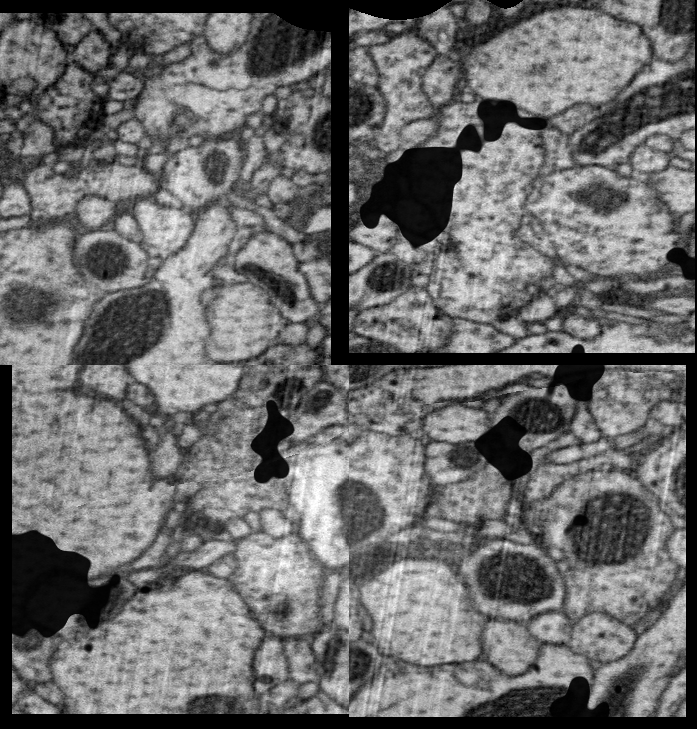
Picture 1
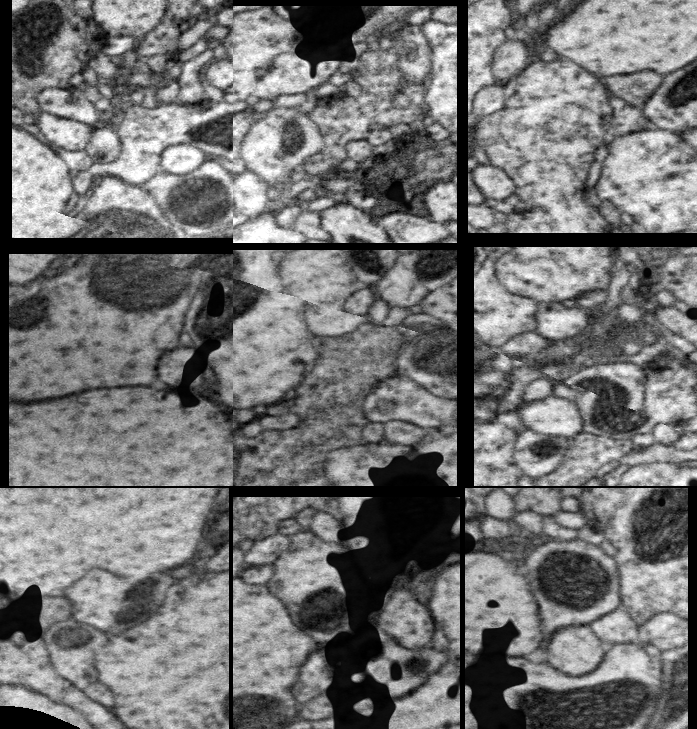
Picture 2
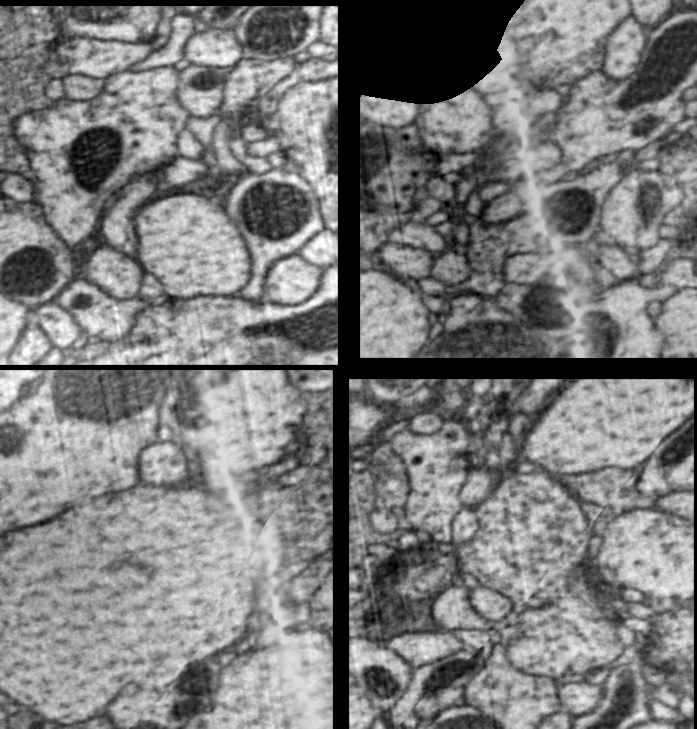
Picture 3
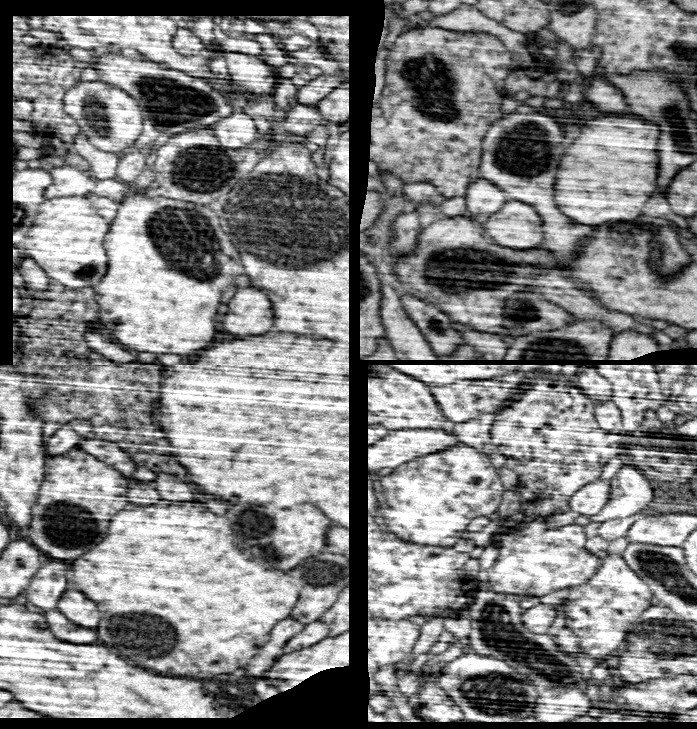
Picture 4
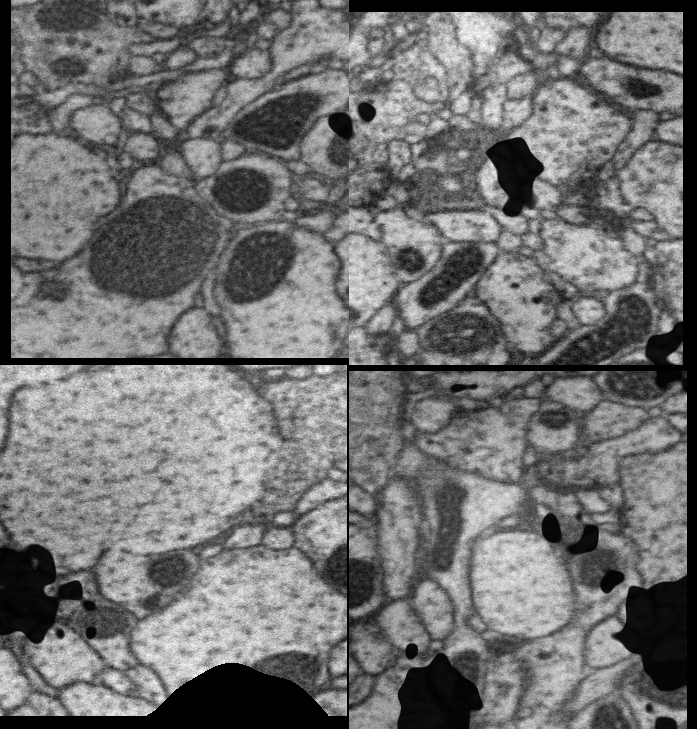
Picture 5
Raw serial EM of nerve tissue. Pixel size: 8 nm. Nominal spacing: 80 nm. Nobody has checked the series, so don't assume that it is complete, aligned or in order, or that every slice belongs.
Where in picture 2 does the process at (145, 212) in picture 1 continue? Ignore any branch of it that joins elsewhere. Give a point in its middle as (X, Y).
(250, 195)

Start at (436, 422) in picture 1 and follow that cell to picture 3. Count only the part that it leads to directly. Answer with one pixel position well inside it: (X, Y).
(215, 48)

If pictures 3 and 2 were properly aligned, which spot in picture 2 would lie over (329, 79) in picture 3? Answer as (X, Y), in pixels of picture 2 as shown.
(667, 467)

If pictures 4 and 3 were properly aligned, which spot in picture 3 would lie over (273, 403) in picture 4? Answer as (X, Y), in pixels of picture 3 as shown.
(140, 586)

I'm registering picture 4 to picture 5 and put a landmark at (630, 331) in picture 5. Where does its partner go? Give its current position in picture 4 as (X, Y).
(495, 639)

